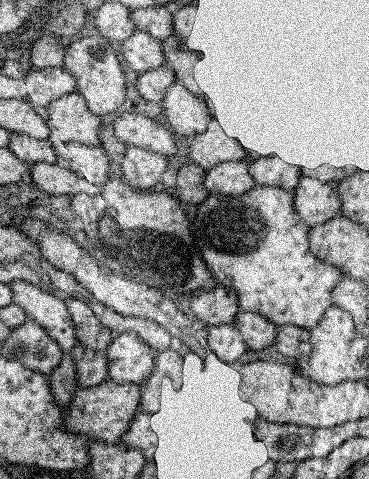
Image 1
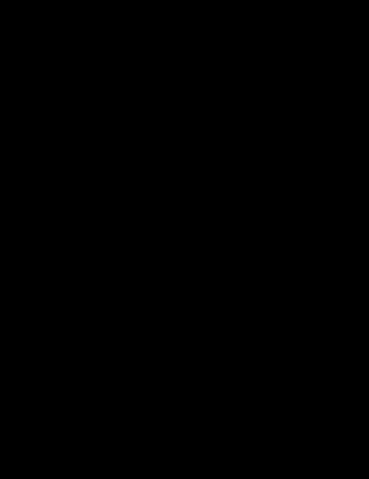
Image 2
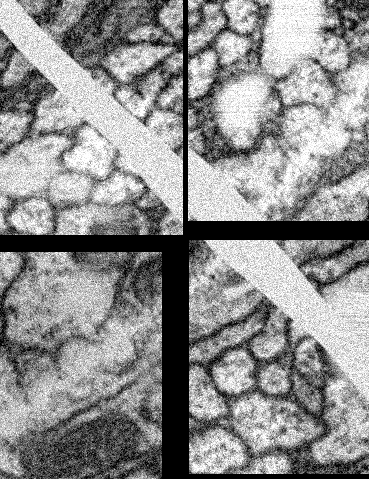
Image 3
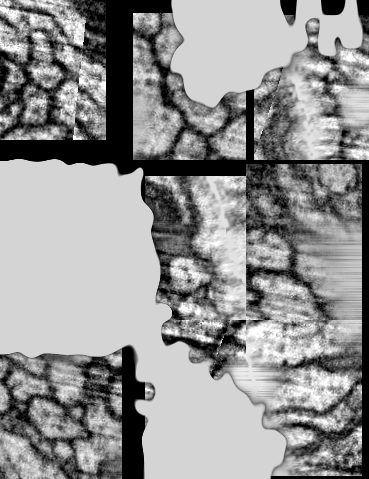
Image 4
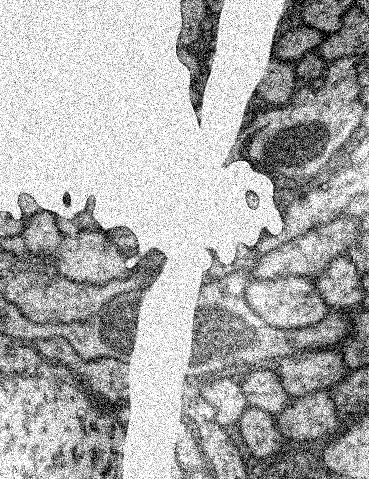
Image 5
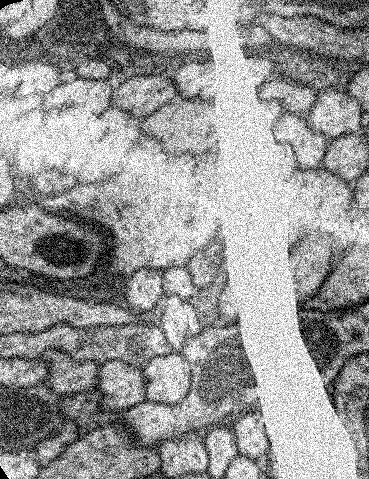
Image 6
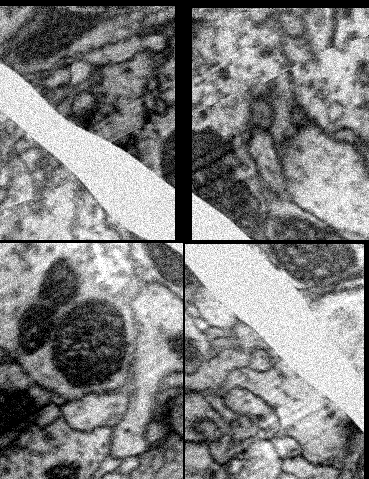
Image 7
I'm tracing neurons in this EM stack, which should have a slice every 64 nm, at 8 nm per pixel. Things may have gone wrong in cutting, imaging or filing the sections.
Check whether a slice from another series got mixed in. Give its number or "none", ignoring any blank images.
7

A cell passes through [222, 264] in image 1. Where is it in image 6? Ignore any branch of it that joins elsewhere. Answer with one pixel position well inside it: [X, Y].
[150, 221]

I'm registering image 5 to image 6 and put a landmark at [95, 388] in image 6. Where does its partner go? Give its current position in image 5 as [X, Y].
[368, 274]

